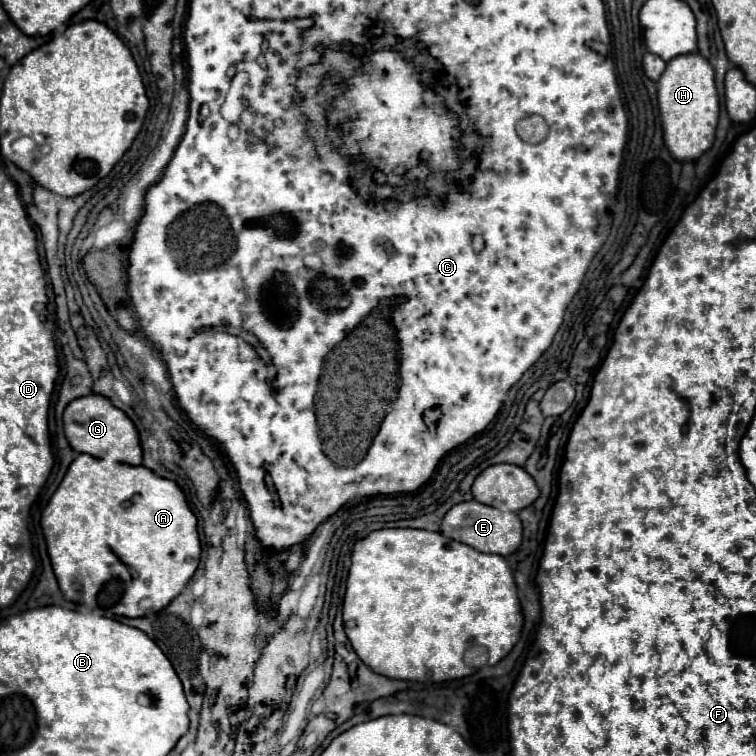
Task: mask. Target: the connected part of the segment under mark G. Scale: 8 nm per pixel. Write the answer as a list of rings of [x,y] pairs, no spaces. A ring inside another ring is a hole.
[[[87,395],[69,403],[63,413],[63,427],[69,445],[77,453],[87,453],[97,459],[113,459],[127,465],[141,465],[141,445],[135,425],[121,409],[113,407],[107,397]]]

